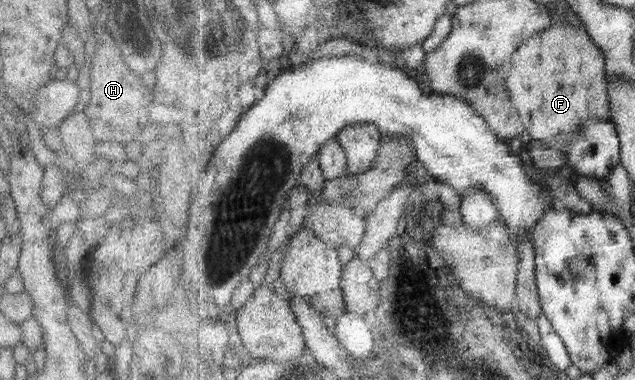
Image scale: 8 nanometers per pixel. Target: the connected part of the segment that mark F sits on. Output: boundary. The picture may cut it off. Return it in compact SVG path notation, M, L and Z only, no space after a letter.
M561 16L559 23L553 23L548 30L529 38L516 49L514 56L510 58L510 72L506 83L512 104L520 114L531 139L542 142L545 148L560 150L564 154L571 146L575 132L586 119L611 119L607 77L604 51L592 40L584 26L575 26L574 22L563 20Z

